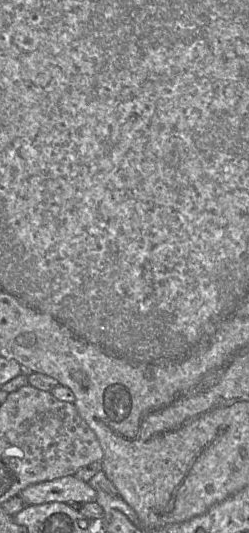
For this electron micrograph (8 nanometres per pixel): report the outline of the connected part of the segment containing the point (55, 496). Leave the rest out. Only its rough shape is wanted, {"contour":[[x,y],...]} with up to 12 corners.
{"contour":[[74,475],[30,485],[27,504],[95,502],[96,491]]}

